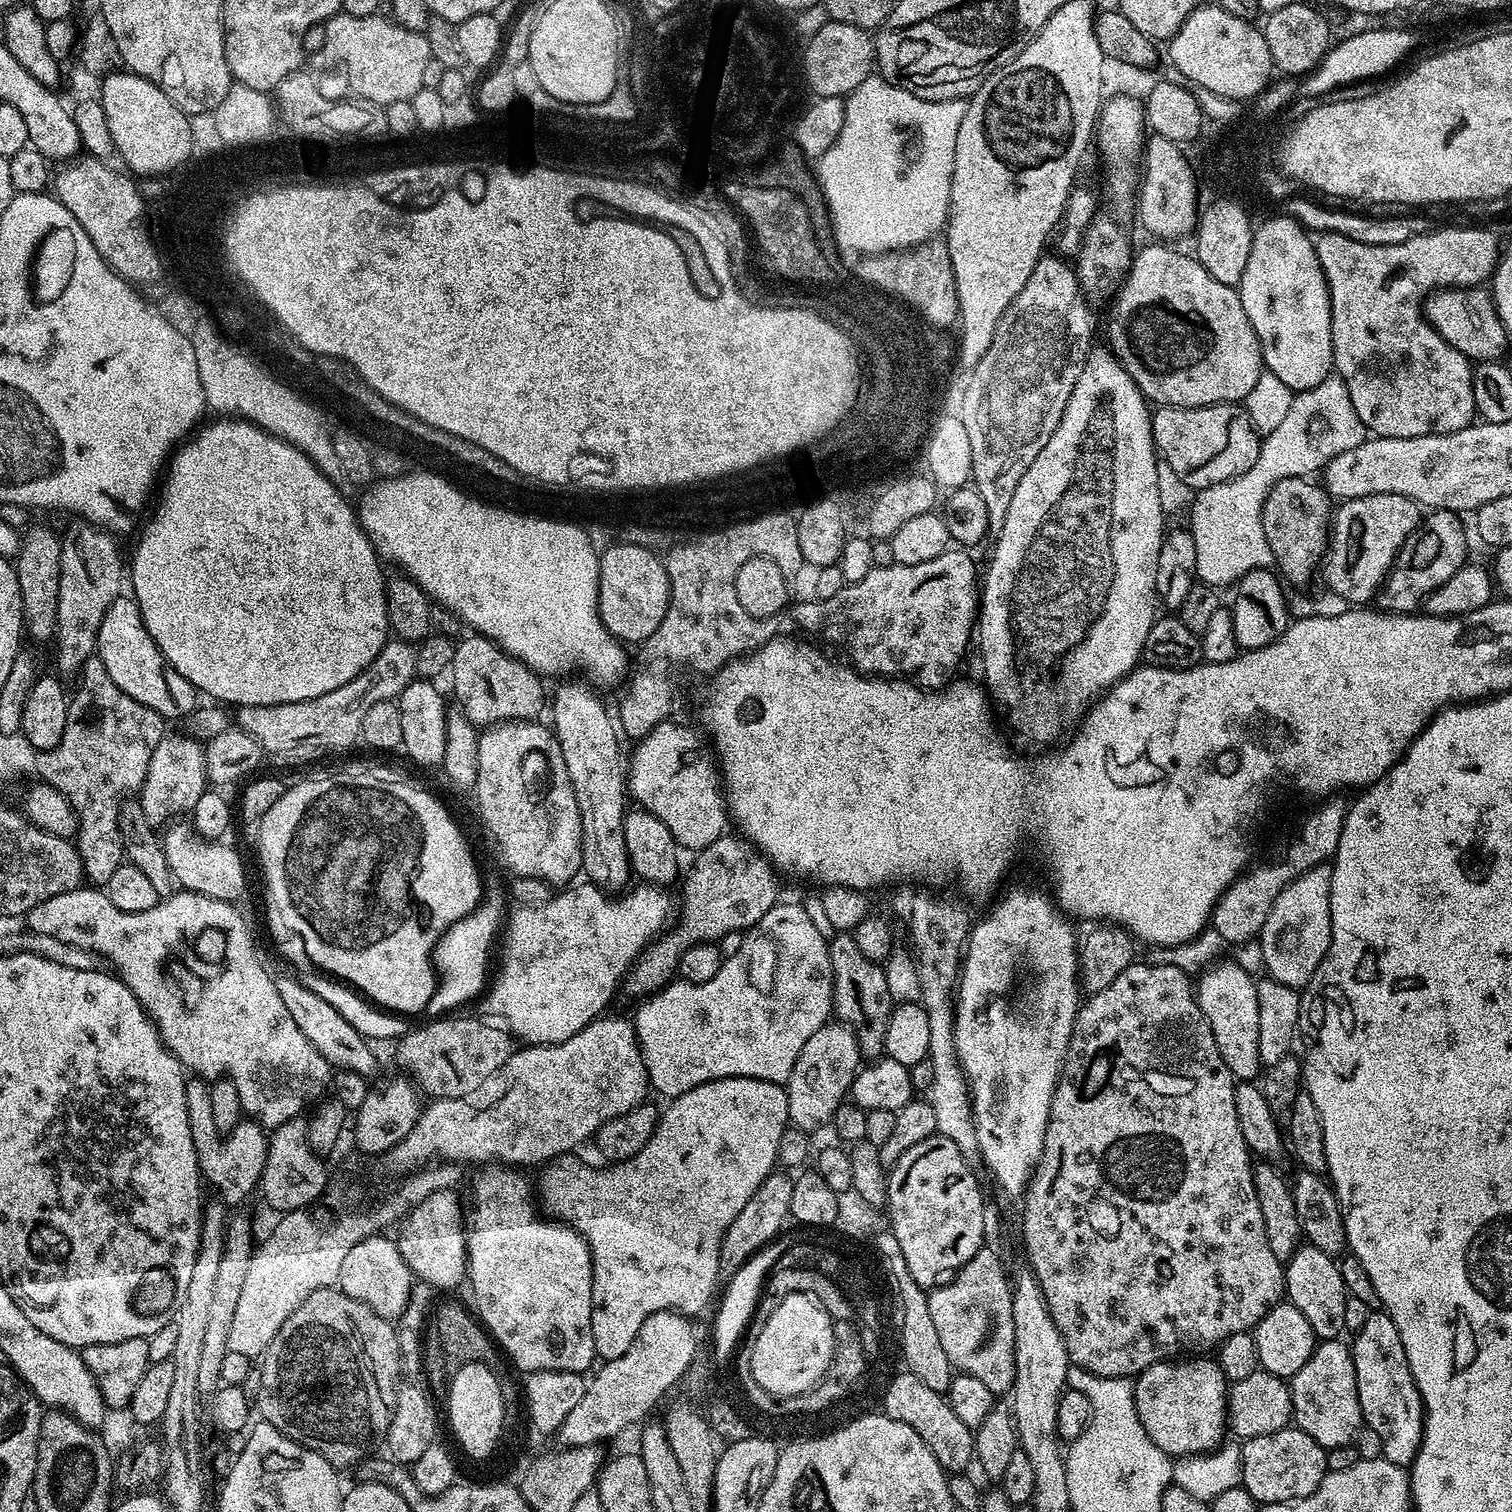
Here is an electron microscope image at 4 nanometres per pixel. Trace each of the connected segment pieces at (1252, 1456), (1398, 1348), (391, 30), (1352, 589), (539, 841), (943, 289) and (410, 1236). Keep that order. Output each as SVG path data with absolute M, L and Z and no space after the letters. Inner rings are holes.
M1295 1426L1243 1441L1240 1453L1242 1454L1240 1482L1256 1500L1257 1505L1306 1498L1314 1494L1314 1490L1318 1490L1322 1478L1329 1473L1327 1451L1318 1442L1314 1442L1310 1434Z
M1372 1310L1351 1339L1354 1378L1358 1382L1358 1402L1362 1406L1364 1424L1378 1434L1383 1459L1401 1466L1411 1465L1424 1433L1424 1403L1412 1377L1410 1362L1406 1362L1398 1326L1394 1326L1387 1312Z
M337 14L324 21L322 31L325 62L340 64L348 60L346 84L360 99L373 106L387 106L399 100L411 100L424 87L422 74L426 72L426 62L433 59L424 32L406 30L380 14L366 18Z
M1370 494L1343 501L1335 509L1332 517L1328 533L1328 549L1325 550L1322 561L1322 576L1324 572L1324 580L1328 583L1327 591L1338 594L1350 606L1364 606L1375 601L1380 587L1384 585L1384 579L1392 571L1396 555L1400 553L1406 538L1416 529L1421 519L1422 512L1418 505L1402 494Z
M509 720L485 727L480 732L474 795L484 824L504 855L503 863L508 863L515 875L538 878L549 886L564 886L575 881L576 872L578 876L582 868L582 818L578 814L574 786L570 774L566 774L566 762L562 762L562 750L555 735L551 727L544 725L543 728L536 723L540 722Z
M933 238L926 244L918 244L914 248L910 248L899 252L890 252L887 254L872 254L867 257L868 260L859 265L855 269L854 274L860 280L865 280L865 285L871 286L876 290L892 292L894 296L908 296L907 307L914 309L932 326L933 329L944 329L951 323L957 321L959 312L957 310L957 294L956 279L954 278L954 270L950 262L950 254L948 253L947 243L941 242L939 239Z
M441 1190L430 1194L420 1204L407 1213L403 1221L404 1229L398 1235L400 1253L405 1262L410 1266L413 1277L425 1285L433 1284L436 1288L456 1288L463 1285L466 1280L466 1265L468 1263L468 1247L464 1241L466 1235L466 1216L460 1213L460 1200L452 1193L452 1190Z

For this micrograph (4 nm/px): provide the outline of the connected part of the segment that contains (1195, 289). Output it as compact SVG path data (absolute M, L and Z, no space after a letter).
M1152 242L1144 249L1137 251L1132 258L1132 265L1128 267L1128 275L1124 277L1119 288L1114 293L1111 301L1112 309L1108 312L1108 341L1110 349L1116 361L1130 374L1130 378L1136 383L1140 393L1149 401L1160 406L1171 406L1174 408L1201 408L1207 404L1235 404L1244 402L1254 384L1258 381L1261 372L1265 371L1264 355L1260 349L1258 338L1254 334L1254 326L1250 326L1250 318L1246 318L1246 310L1242 310L1242 298L1239 291L1233 285L1226 282L1218 282L1206 269L1201 266L1195 255L1184 252L1175 252L1172 246L1164 242Z

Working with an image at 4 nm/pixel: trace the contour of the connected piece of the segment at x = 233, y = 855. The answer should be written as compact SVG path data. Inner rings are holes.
M172 822L167 825L166 831L163 833L162 843L164 845L164 853L166 854L166 862L170 866L175 883L181 889L197 892L203 896L210 898L218 898L219 900L227 900L236 902L240 895L244 892L244 864L240 861L240 856L225 842L217 842L215 840L206 840L202 836L196 835L191 823L176 824L180 822Z

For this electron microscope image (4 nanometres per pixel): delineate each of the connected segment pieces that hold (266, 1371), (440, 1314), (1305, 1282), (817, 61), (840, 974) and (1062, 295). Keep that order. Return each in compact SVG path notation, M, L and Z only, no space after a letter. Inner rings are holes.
M338 1286L314 1290L314 1294L310 1294L310 1298L306 1298L306 1302L302 1302L302 1306L298 1306L298 1310L294 1310L294 1314L290 1314L290 1318L286 1318L286 1322L282 1322L282 1330L278 1330L278 1334L274 1334L274 1342L270 1342L270 1346L264 1352L262 1357L264 1364L261 1363L258 1368L262 1374L262 1388L254 1403L256 1408L260 1407L259 1419L265 1424L274 1426L274 1430L278 1430L286 1438L298 1442L304 1448L314 1450L319 1456L326 1458L326 1462L330 1462L337 1470L348 1468L351 1464L359 1465L375 1453L372 1451L379 1444L381 1447L387 1441L390 1422L396 1409L396 1393L402 1384L400 1344L402 1345L402 1340L393 1321L374 1314L374 1310L370 1310L370 1306L366 1306L366 1302L358 1302L358 1298L350 1298L350 1294L346 1294Z
M444 1304L440 1309L438 1308L431 1313L426 1331L422 1336L424 1374L428 1377L429 1385L447 1385L452 1375L463 1364L478 1363L496 1366L496 1363L502 1360L501 1353L492 1337L488 1335L479 1319L469 1309L468 1313L460 1304Z
M1309 1243L1297 1248L1296 1253L1286 1261L1284 1290L1287 1303L1302 1310L1306 1322L1310 1322L1314 1334L1320 1340L1337 1339L1345 1331L1346 1302L1349 1293L1343 1284L1340 1265L1333 1257Z
M829 20L810 37L808 63L803 64L804 81L815 97L847 97L874 68L874 42L862 28Z
M836 934L828 940L832 967L832 1010L835 1019L856 1036L861 1057L885 1055L884 1035L894 1003L887 989L887 978L877 961L866 958L851 934Z
M1045 254L1034 266L1026 286L1022 286L1018 298L1014 298L1014 302L1002 314L986 354L982 354L982 358L977 362L975 368L971 369L969 376L972 377L969 378L968 385L965 386L964 393L960 396L958 415L962 425L966 426L966 435L970 442L970 458L972 459L970 484L982 498L982 502L986 504L988 527L992 530L998 530L1004 524L1006 510L1010 510L1010 498L1014 498L1014 490L1018 490L1018 482L1022 482L1022 474L1026 474L1026 470L1030 470L1030 462L1034 462L1034 458L1038 458L1038 454L1042 454L1042 446L1046 446L1046 442L1050 442L1050 434L1054 434L1054 430L1058 430L1058 422L1062 422L1062 414L1070 402L1070 394L1074 394L1074 382L1078 382L1084 365L1088 362L1088 353L1094 344L1092 341L1092 312L1088 309L1089 301L1080 290L1080 281L1076 278L1073 265L1069 261L1067 264L1066 261L1059 260L1059 258L1064 259L1059 255L1056 256Z

